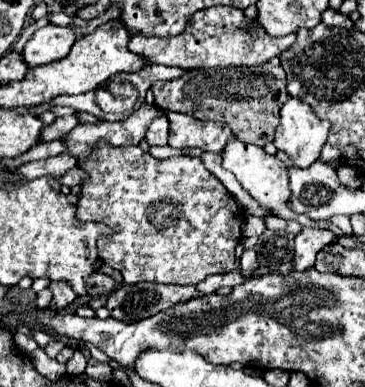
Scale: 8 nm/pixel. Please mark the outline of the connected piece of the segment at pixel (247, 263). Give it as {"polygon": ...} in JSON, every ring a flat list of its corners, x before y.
{"polygon":[[245,250,239,262,241,262,243,274,245,276,251,276,257,270,257,254,255,254,255,250]]}

